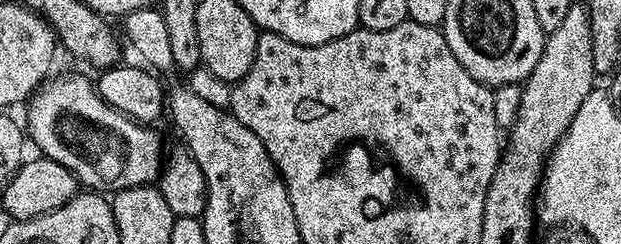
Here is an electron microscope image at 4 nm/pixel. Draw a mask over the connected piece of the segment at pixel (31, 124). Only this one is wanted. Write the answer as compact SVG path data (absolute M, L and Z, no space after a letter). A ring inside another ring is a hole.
M56 74L47 77L28 99L24 126L28 131L29 141L33 145L35 142L45 157L56 160L56 164L64 164L64 168L78 177L83 187L94 192L117 192L157 183L164 169L164 154L162 158L162 138L154 128L136 122L109 106L98 95L97 85L93 81L89 82L84 75Z

